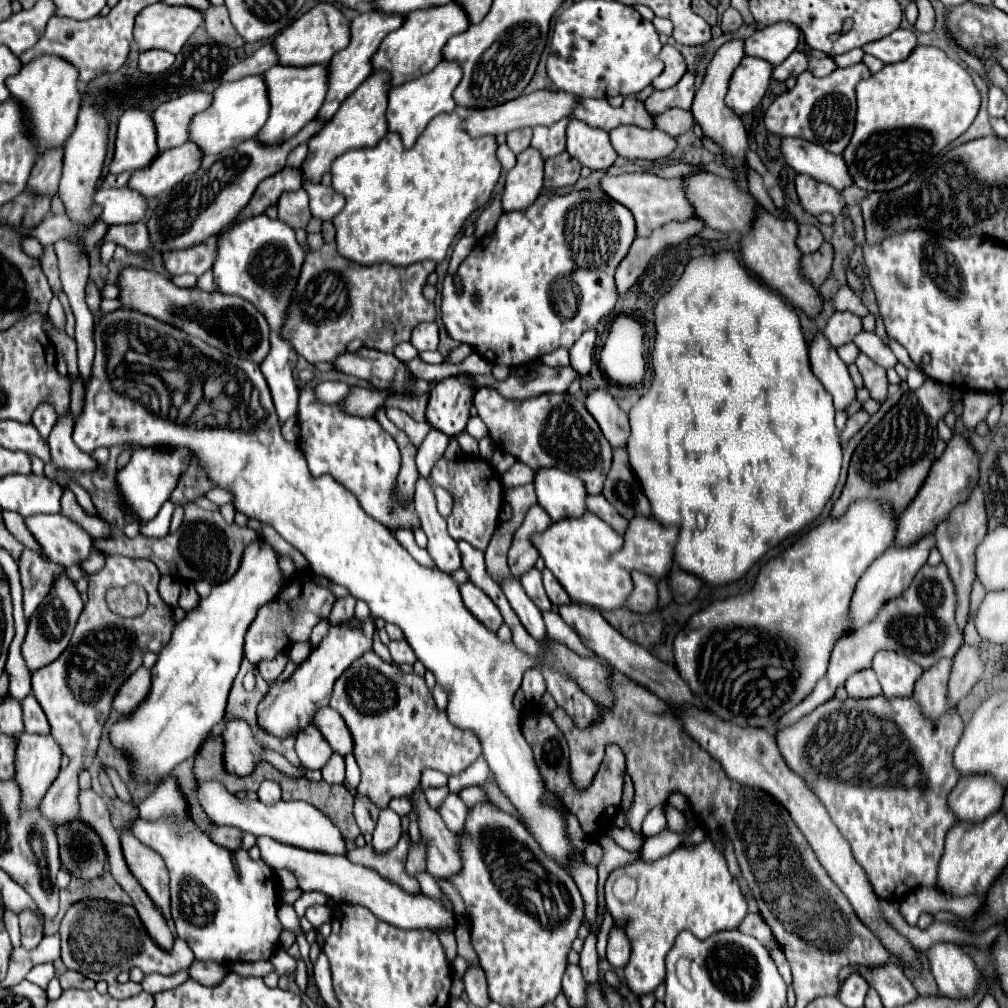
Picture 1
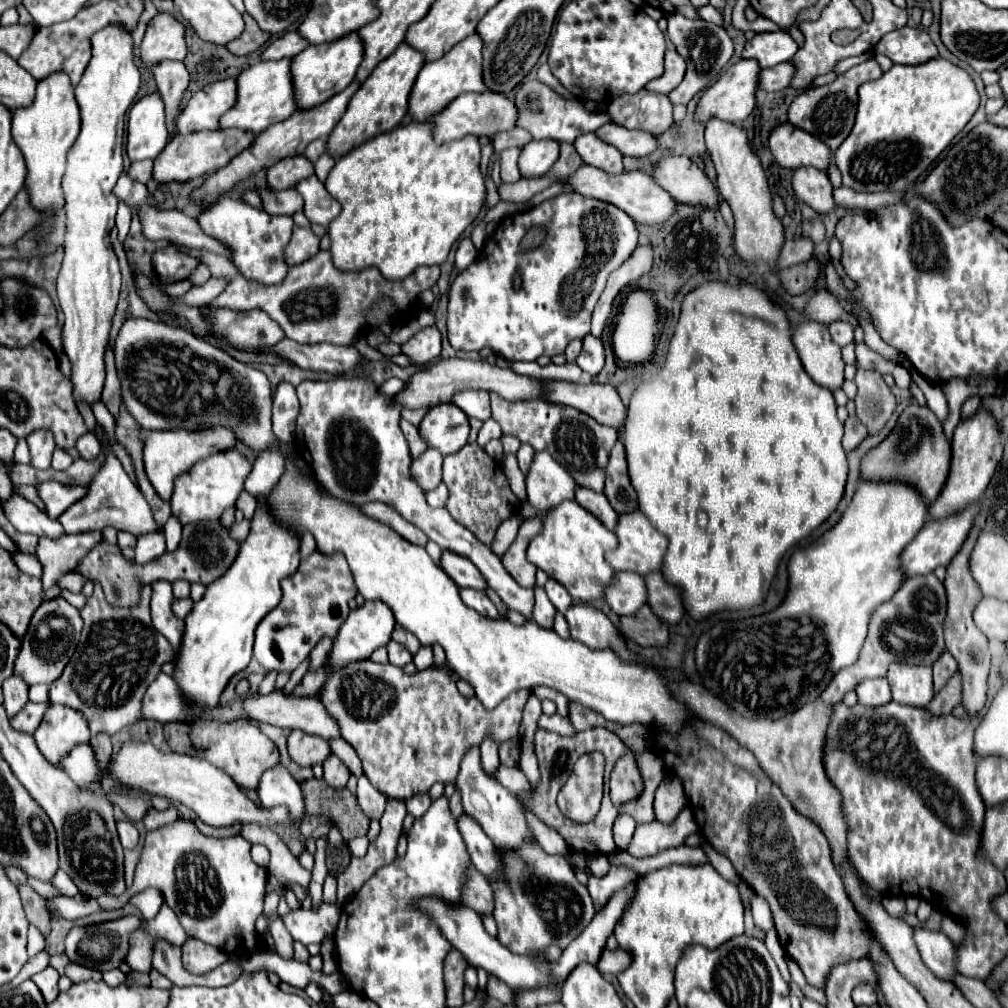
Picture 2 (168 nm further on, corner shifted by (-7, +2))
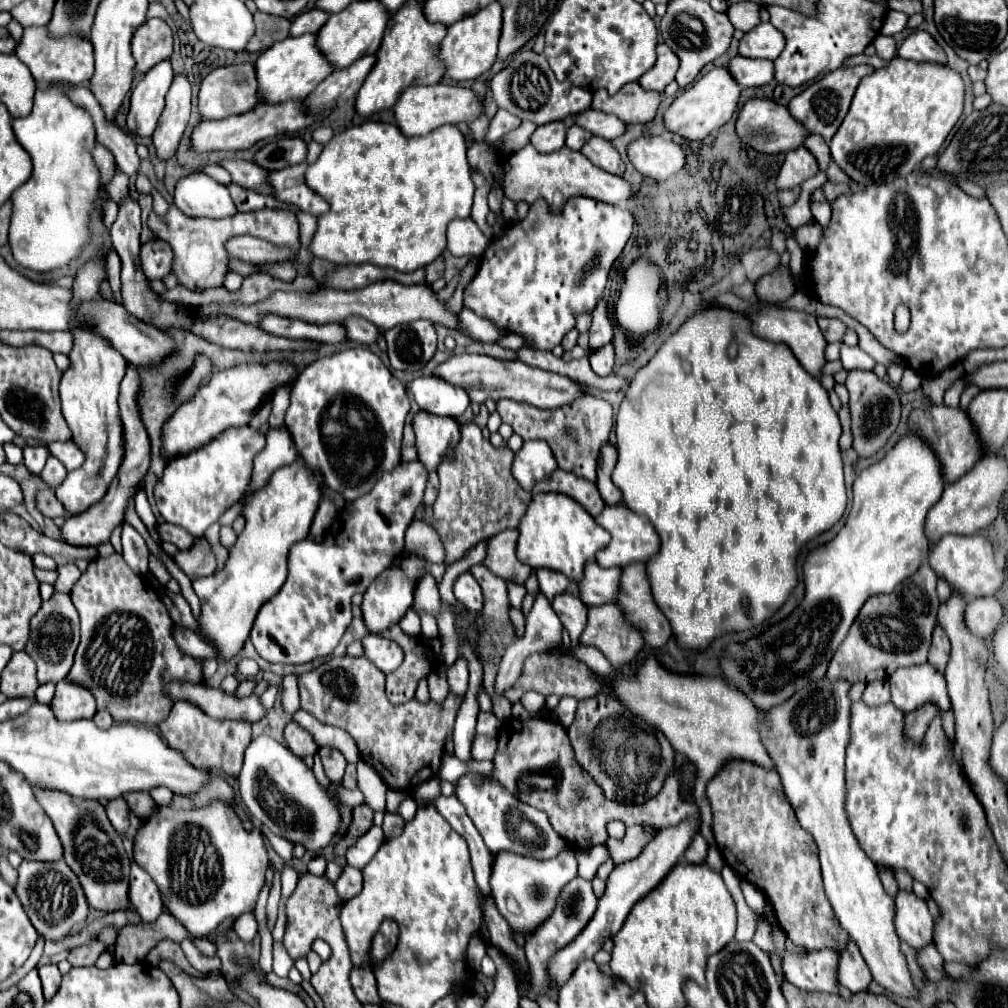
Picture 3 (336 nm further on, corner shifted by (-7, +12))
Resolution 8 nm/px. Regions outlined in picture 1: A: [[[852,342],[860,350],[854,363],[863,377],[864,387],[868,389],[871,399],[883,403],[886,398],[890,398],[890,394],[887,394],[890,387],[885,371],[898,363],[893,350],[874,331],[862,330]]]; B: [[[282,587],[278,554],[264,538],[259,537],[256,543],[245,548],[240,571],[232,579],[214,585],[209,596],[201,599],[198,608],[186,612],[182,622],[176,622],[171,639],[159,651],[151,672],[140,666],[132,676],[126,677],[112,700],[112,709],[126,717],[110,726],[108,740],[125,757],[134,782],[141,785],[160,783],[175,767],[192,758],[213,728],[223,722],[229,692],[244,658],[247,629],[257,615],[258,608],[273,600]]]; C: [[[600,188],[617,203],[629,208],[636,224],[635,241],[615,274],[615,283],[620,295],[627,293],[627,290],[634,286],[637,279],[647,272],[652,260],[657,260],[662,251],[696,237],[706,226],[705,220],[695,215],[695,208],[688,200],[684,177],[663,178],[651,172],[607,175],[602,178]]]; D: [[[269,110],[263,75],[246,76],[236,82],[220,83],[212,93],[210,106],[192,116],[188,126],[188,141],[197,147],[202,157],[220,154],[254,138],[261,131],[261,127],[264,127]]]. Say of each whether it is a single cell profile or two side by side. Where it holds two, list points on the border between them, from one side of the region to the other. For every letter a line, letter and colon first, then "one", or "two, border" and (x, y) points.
A: two, border (860, 352), (862, 351), (871, 357), (885, 369)
B: two, border (151, 672), (148, 690), (140, 702), (126, 715)
C: two, border (694, 215), (681, 221), (674, 220), (660, 225), (646, 237), (636, 237)
D: one

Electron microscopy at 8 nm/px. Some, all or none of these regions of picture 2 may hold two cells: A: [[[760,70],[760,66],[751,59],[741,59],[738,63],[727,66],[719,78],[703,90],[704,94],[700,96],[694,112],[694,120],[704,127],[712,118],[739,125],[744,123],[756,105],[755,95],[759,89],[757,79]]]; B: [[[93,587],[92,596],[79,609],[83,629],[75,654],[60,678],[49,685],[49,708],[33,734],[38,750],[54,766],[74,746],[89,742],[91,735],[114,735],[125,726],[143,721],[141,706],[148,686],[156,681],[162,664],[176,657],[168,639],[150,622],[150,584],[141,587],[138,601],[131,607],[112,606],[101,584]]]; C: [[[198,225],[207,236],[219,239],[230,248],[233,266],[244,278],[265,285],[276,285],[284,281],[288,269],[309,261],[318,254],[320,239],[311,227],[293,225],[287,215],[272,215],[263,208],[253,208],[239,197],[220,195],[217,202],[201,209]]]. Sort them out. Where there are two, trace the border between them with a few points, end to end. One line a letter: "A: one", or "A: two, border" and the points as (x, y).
A: one
B: two, border (50, 703), (63, 704), (77, 709), (86, 719), (91, 734)
C: two, border (293, 225), (291, 235), (282, 251), (284, 263), (288, 268)

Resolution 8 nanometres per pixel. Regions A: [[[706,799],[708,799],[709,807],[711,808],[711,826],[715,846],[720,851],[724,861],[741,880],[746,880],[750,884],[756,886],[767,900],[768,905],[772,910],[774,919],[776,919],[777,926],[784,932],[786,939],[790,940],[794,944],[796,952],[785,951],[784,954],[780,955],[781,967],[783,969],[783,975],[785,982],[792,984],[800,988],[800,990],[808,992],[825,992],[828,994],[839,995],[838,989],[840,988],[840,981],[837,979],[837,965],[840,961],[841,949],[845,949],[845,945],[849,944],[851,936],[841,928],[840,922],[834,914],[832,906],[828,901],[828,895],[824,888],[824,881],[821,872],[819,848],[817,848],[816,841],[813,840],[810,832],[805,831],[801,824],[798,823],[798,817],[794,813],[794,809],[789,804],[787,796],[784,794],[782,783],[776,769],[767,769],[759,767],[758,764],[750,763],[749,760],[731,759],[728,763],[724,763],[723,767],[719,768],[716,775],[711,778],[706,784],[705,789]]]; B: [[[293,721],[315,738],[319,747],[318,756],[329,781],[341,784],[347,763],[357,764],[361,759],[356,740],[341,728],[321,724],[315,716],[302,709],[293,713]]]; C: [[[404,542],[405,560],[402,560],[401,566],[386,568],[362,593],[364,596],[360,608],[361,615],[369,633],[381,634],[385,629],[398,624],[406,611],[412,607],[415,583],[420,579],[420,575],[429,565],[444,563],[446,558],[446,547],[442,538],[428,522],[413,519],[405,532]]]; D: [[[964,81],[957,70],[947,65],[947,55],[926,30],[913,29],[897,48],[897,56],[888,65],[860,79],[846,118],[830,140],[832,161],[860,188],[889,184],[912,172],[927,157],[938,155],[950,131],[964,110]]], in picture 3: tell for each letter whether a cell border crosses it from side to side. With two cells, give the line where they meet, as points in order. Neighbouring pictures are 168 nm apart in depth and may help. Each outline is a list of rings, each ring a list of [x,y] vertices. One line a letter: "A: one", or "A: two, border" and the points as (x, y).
A: two, border (839, 951), (834, 947), (824, 947), (813, 951), (796, 952)
B: two, border (319, 747), (323, 745), (335, 747), (347, 762)
C: two, border (405, 552), (420, 555), (428, 565)
D: two, border (897, 56), (899, 55), (917, 62), (928, 61), (946, 64)

